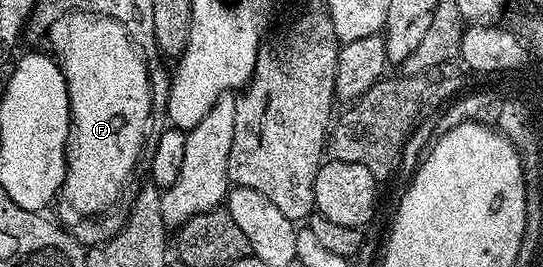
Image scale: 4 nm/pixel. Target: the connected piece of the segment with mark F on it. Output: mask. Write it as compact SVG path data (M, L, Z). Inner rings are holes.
M74 17L54 26L54 41L49 50L56 56L62 69L70 98L70 133L66 143L66 176L61 191L56 196L57 218L79 243L97 245L106 243L126 223L132 202L130 178L134 166L142 155L146 143L146 126L150 123L150 98L152 92L146 86L142 65L137 55L130 51L121 28L106 20Z

